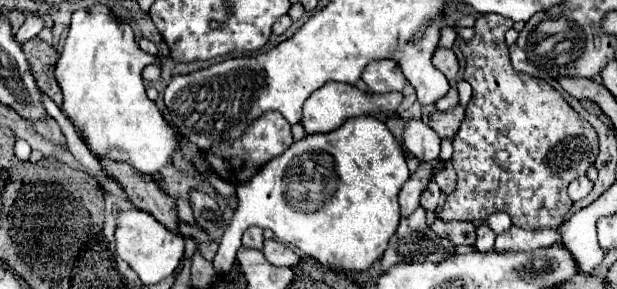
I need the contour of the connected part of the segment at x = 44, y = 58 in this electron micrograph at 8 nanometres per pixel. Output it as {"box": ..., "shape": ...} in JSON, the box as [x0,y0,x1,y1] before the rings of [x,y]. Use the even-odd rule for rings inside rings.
{"box":[22,38,62,106],"shape":[[[32,38],[32,40],[24,42],[22,50],[26,54],[30,72],[36,80],[40,92],[48,94],[60,106],[62,96],[60,96],[60,88],[56,86],[56,78],[54,78],[54,66],[58,60],[58,52],[40,38]]]}

